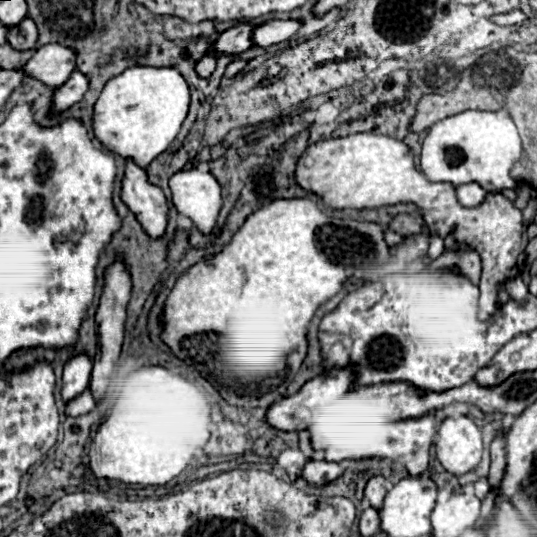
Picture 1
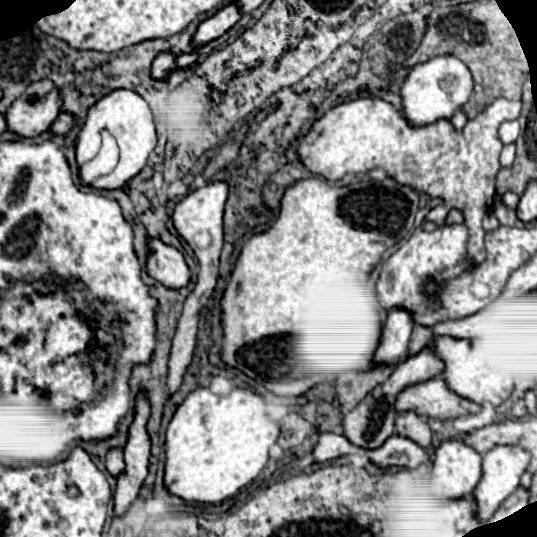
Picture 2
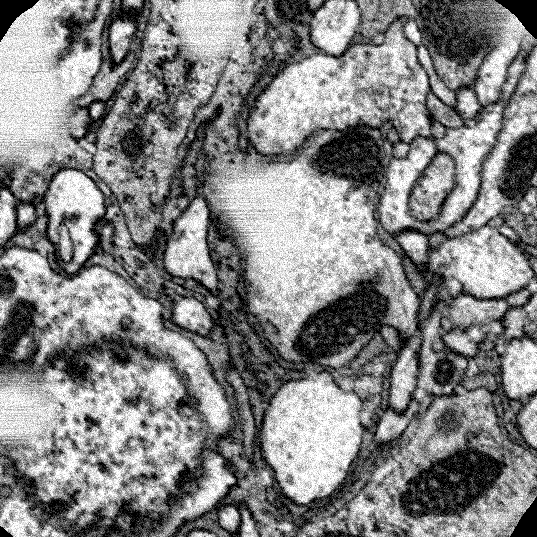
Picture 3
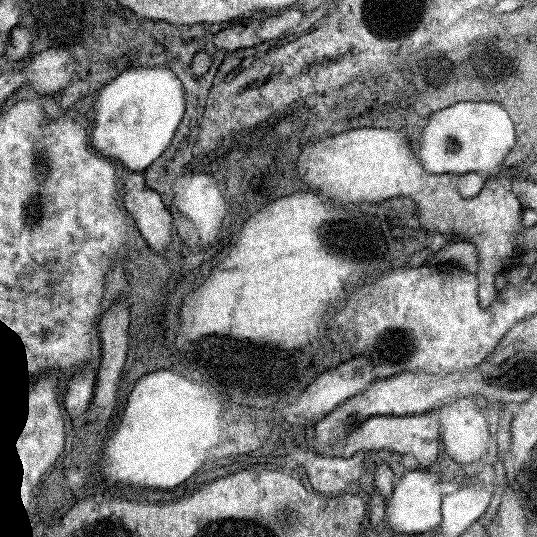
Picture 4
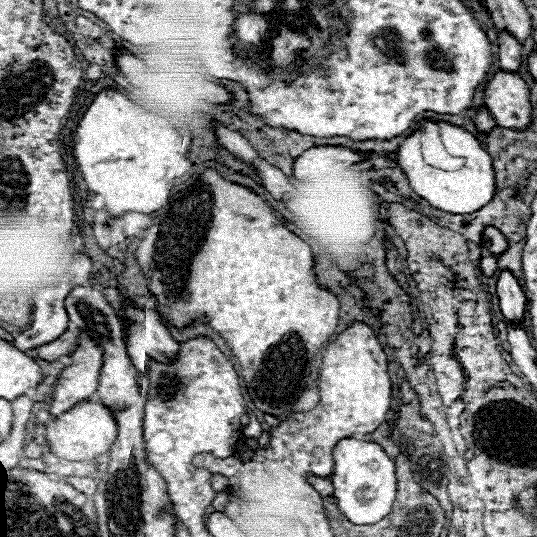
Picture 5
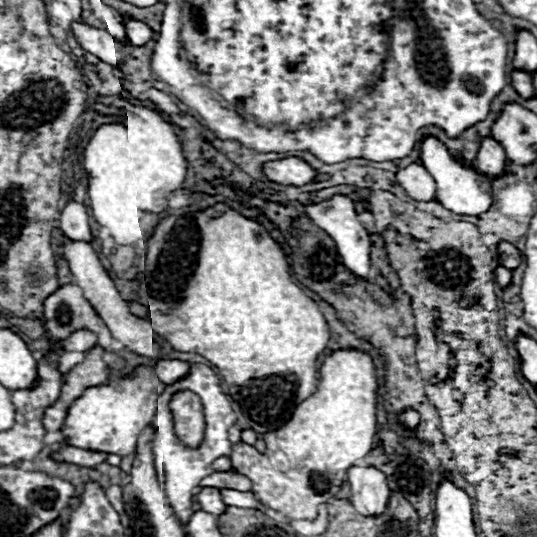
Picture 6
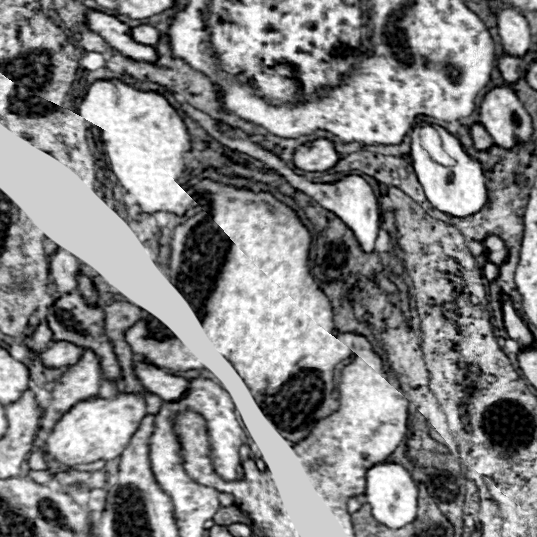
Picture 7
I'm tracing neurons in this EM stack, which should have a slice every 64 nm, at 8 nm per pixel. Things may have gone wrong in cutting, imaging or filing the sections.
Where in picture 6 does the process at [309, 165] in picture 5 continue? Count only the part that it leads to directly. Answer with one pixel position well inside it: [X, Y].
[287, 171]

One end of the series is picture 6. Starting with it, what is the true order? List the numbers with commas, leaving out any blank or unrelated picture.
6, 3, 7, 2, 5, 4, 1

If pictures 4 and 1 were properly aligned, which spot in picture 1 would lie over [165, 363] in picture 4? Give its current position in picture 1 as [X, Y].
[161, 358]

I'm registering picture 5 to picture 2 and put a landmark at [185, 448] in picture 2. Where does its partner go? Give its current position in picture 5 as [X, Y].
[138, 129]

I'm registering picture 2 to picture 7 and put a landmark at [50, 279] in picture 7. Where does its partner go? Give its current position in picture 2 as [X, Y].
[338, 464]

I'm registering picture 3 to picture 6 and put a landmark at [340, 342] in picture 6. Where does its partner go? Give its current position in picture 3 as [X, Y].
[266, 153]

